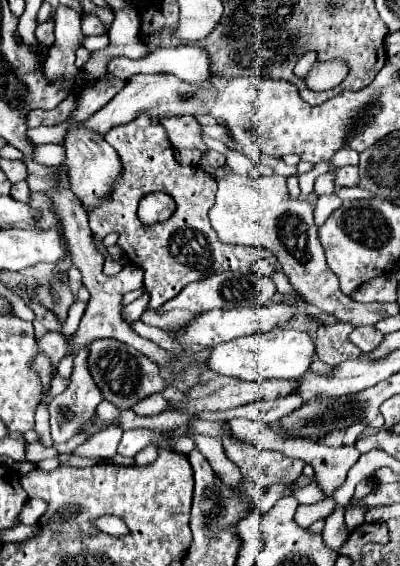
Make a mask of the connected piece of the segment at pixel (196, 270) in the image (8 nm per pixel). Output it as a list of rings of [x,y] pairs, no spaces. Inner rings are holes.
[[[142,115],[140,119],[136,119],[136,123],[126,123],[124,127],[112,129],[106,135],[106,141],[120,155],[122,165],[124,165],[124,173],[120,177],[120,183],[116,183],[116,191],[112,193],[112,199],[108,203],[104,203],[104,207],[100,207],[100,211],[92,211],[90,229],[94,233],[94,239],[104,239],[112,231],[118,233],[120,249],[128,255],[128,259],[132,263],[136,263],[144,271],[144,287],[148,289],[148,295],[150,295],[148,309],[154,311],[154,309],[162,307],[166,301],[176,297],[192,281],[200,281],[200,279],[206,279],[206,277],[210,277],[214,273],[222,273],[222,271],[246,273],[250,269],[250,265],[258,259],[258,251],[252,249],[252,247],[228,247],[228,245],[220,243],[214,227],[210,225],[208,211],[214,205],[216,179],[210,177],[206,171],[202,171],[200,167],[184,167],[184,165],[180,165],[174,159],[172,143],[168,141],[166,131],[164,131],[164,127],[160,127],[158,121],[148,119],[146,115]],[[154,191],[170,193],[174,197],[178,209],[176,209],[176,213],[170,219],[166,219],[162,223],[142,225],[138,221],[138,215],[136,215],[138,201],[140,201],[142,193],[154,193]]]

